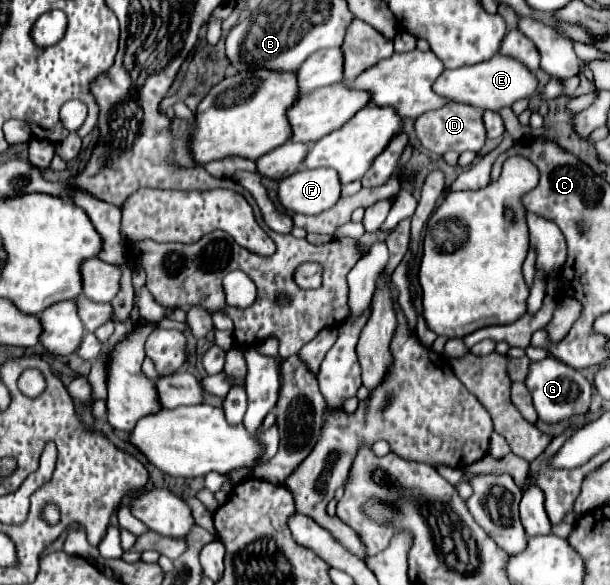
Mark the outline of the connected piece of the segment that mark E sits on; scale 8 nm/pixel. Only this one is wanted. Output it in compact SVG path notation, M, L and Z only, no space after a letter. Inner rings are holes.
M496 54L490 60L464 66L458 70L444 70L442 76L434 82L434 92L452 100L470 106L478 106L482 110L500 110L502 106L512 106L520 98L530 98L538 86L536 76L522 66L518 60Z

